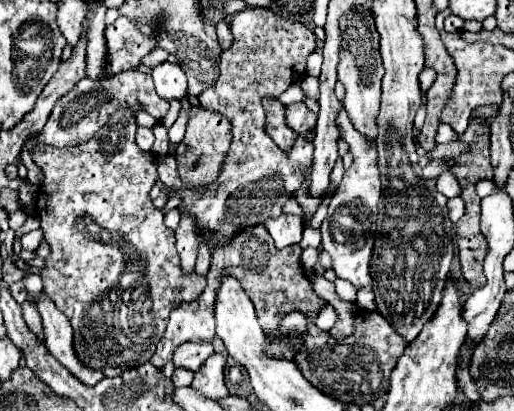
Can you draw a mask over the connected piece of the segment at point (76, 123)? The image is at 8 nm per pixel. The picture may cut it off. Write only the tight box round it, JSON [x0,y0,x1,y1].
[27,69,169,151]

